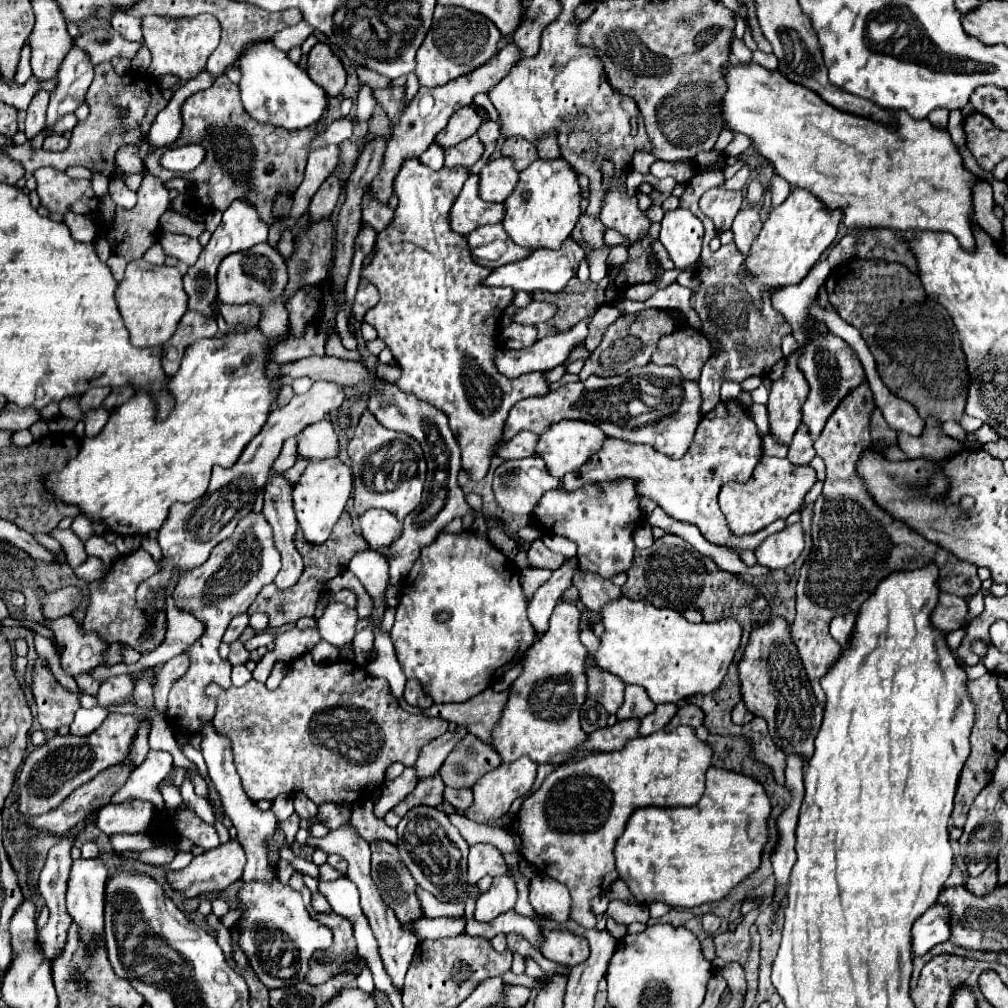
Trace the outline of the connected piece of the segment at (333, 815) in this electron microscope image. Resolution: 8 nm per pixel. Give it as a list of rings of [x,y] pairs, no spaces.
[[[325,804],[325,806],[319,806],[317,816],[319,816],[319,820],[323,820],[323,824],[327,828],[335,830],[335,828],[341,828],[343,824],[349,822],[349,818],[351,818],[351,806]]]

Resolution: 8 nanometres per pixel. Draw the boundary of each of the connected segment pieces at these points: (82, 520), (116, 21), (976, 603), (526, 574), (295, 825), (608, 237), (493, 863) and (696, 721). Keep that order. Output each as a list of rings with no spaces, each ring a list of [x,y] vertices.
[[[79,514],[79,516],[73,520],[71,528],[77,532],[77,536],[79,536],[83,542],[85,542],[89,536],[93,536],[91,522],[89,522],[89,518],[87,518],[87,516],[83,516],[83,514]]]
[[[115,9],[110,24],[115,30],[120,32],[126,40],[143,43],[141,20]]]
[[[980,588],[979,591],[969,599],[969,613],[966,618],[966,623],[970,623],[975,618],[980,616],[984,610],[984,594],[983,589]]]
[[[527,568],[527,570],[521,572],[521,584],[523,584],[523,592],[525,592],[527,600],[533,598],[535,590],[537,590],[541,584],[545,584],[551,574],[553,574],[551,570],[537,570],[537,568]]]
[[[294,813],[287,820],[283,822],[278,821],[277,823],[278,827],[281,827],[283,829],[286,836],[287,844],[290,847],[294,842],[295,839],[294,836],[299,830],[299,822],[300,822],[299,816],[296,813]]]
[[[607,229],[605,231],[604,240],[607,246],[622,245],[628,247],[627,239],[613,229]]]
[[[475,844],[469,852],[469,884],[479,882],[485,874],[503,876],[507,874],[507,864],[493,844]]]
[[[687,704],[677,710],[675,718],[667,724],[667,730],[675,730],[679,724],[687,724],[691,728],[699,728],[703,724],[703,712],[695,704]]]

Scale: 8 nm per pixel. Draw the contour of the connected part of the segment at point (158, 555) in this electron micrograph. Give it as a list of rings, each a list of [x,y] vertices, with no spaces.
[[[144,536],[142,539],[141,546],[149,554],[151,554],[151,556],[157,563],[161,561],[161,558],[163,557],[163,555],[161,552],[161,548],[156,539],[152,539],[148,536]]]

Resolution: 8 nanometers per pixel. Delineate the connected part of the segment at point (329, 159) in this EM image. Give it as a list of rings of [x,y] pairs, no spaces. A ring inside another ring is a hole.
[[[327,146],[327,148],[315,150],[309,154],[305,178],[303,178],[303,182],[295,194],[295,204],[293,204],[291,216],[283,226],[291,228],[295,224],[295,220],[307,210],[307,206],[309,206],[313,194],[317,192],[319,184],[323,184],[323,180],[333,172],[337,162],[339,162],[339,146]]]

